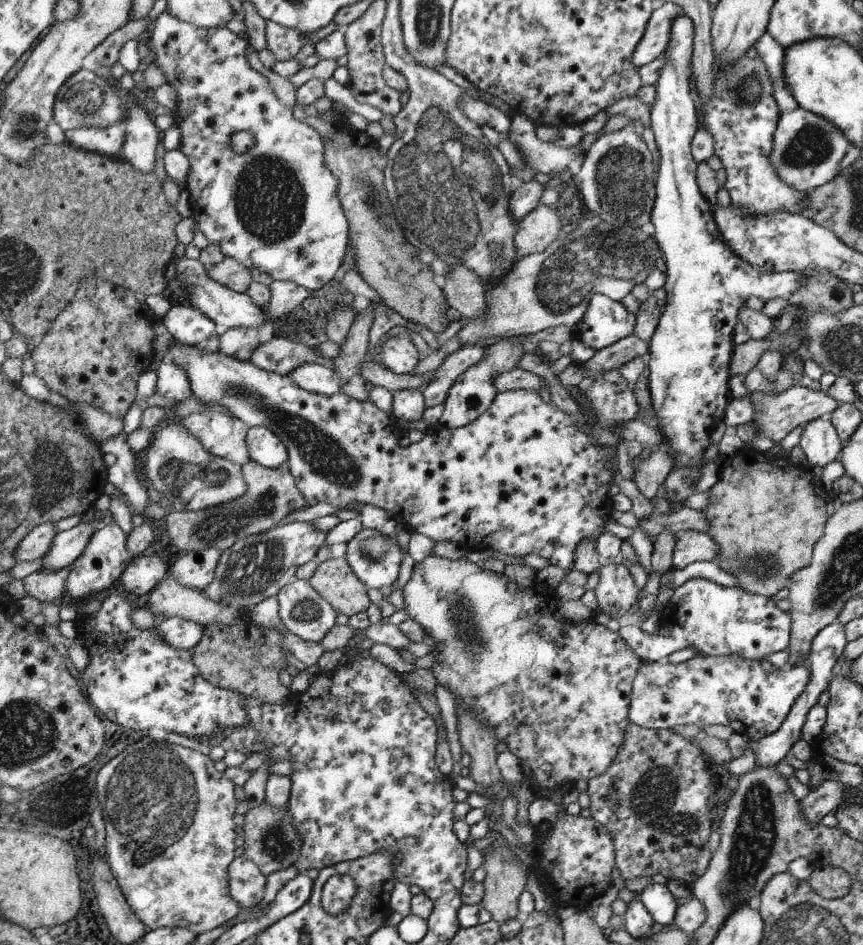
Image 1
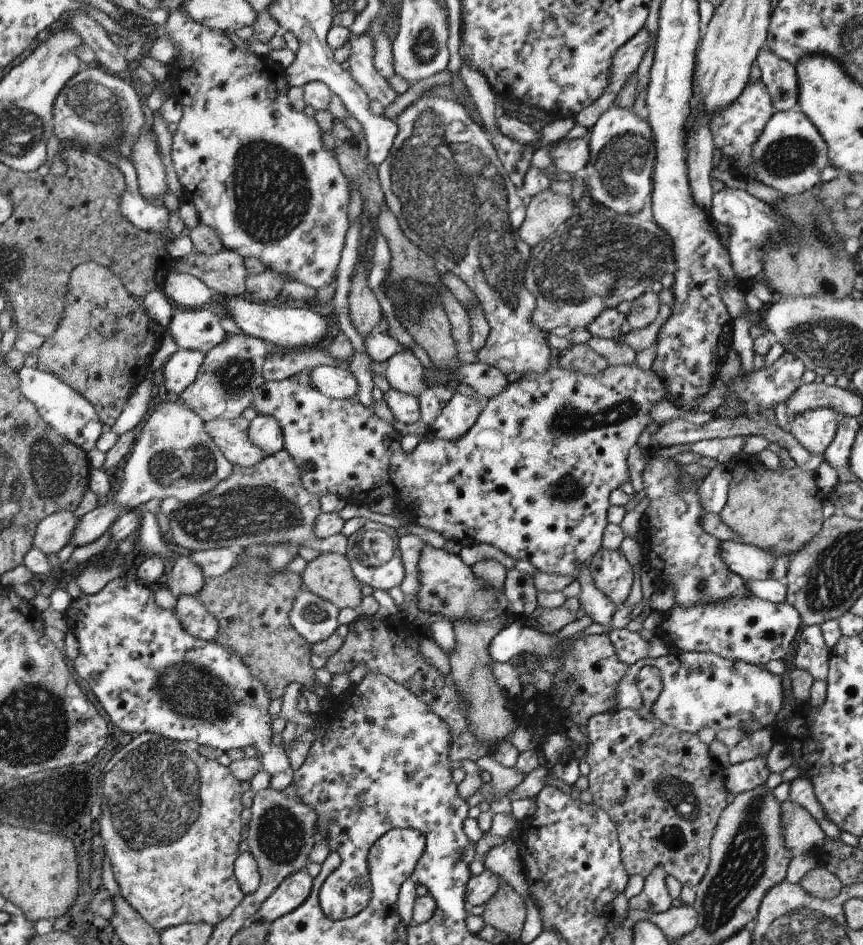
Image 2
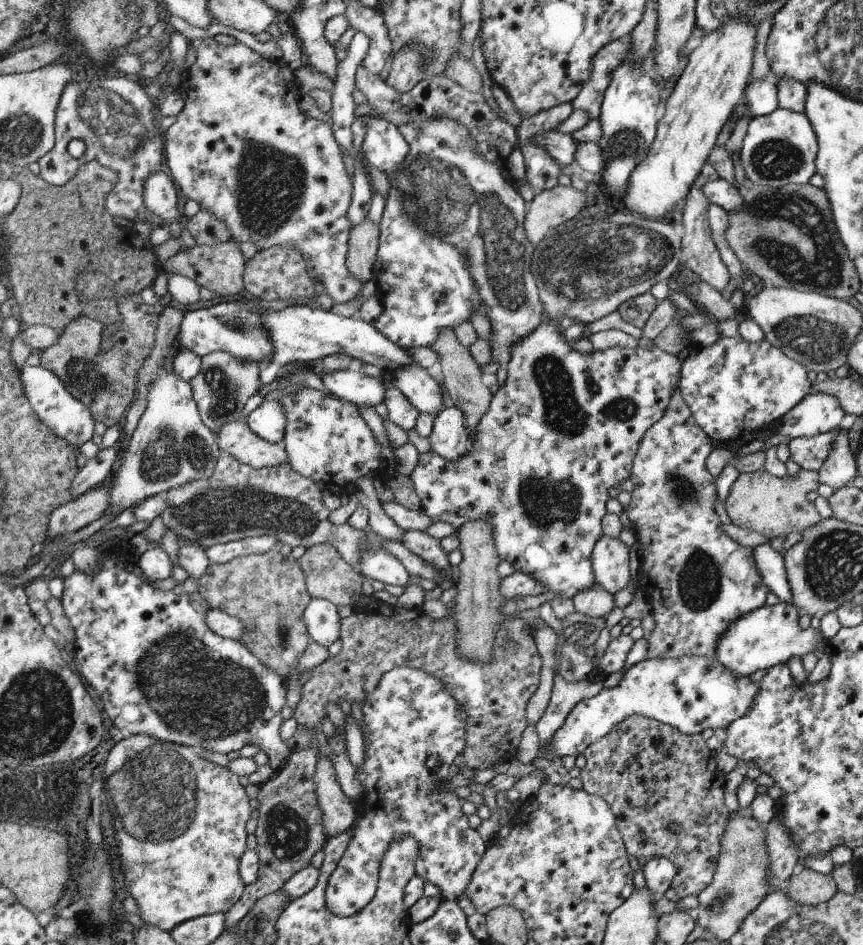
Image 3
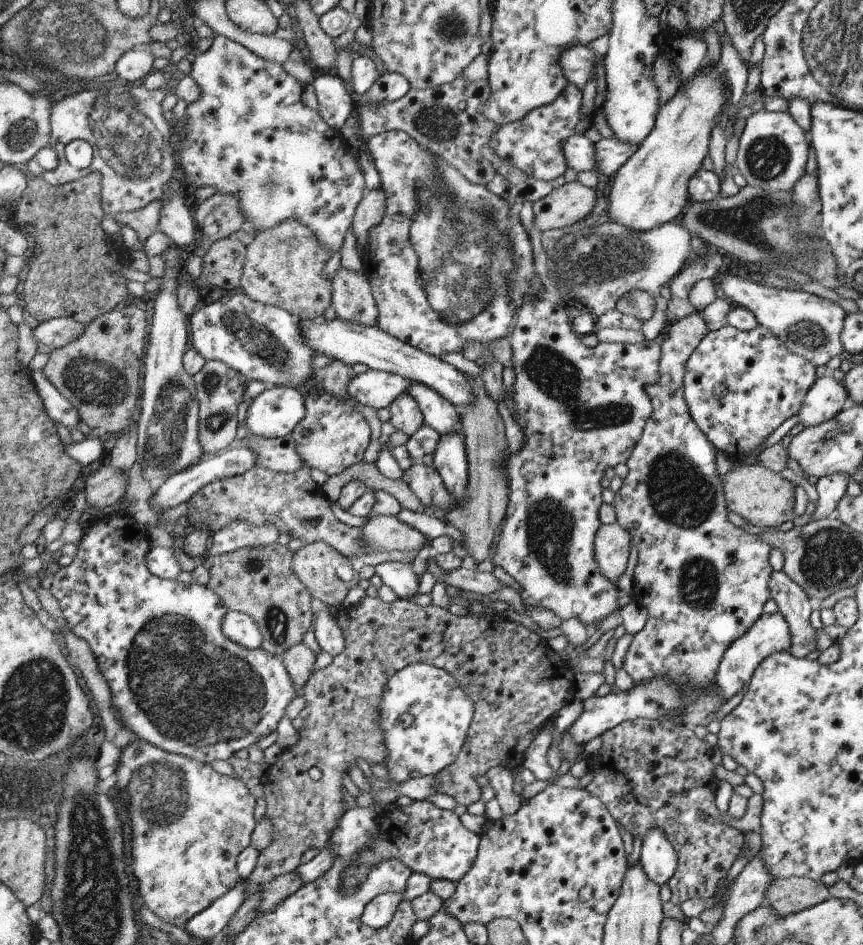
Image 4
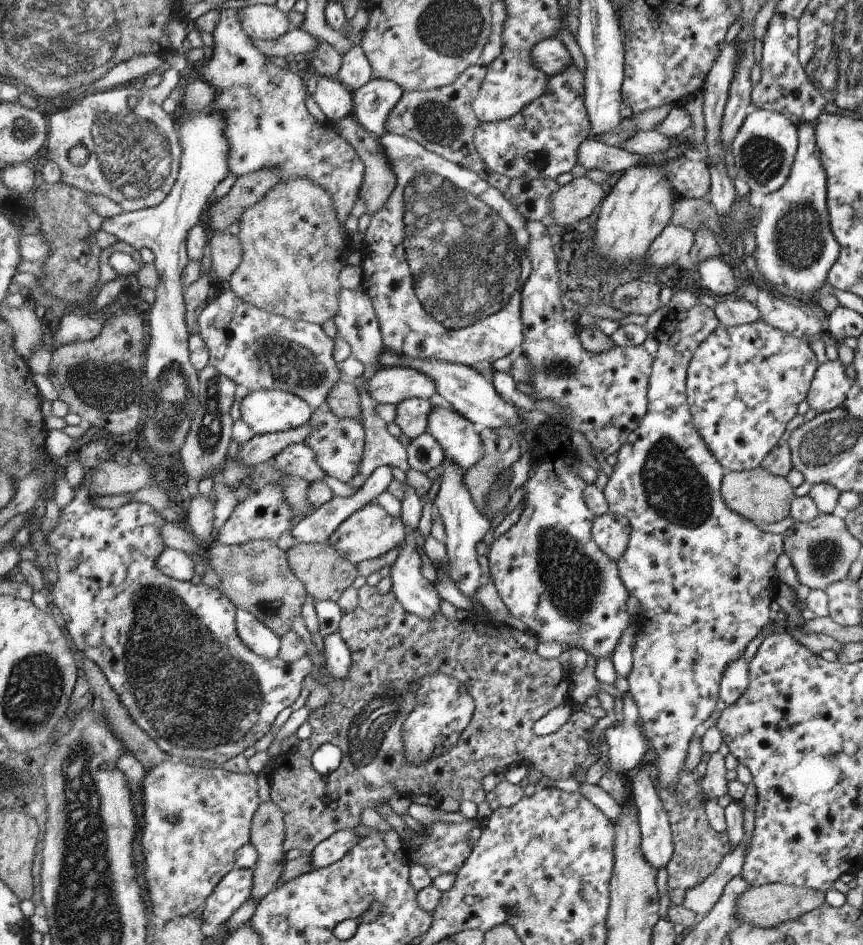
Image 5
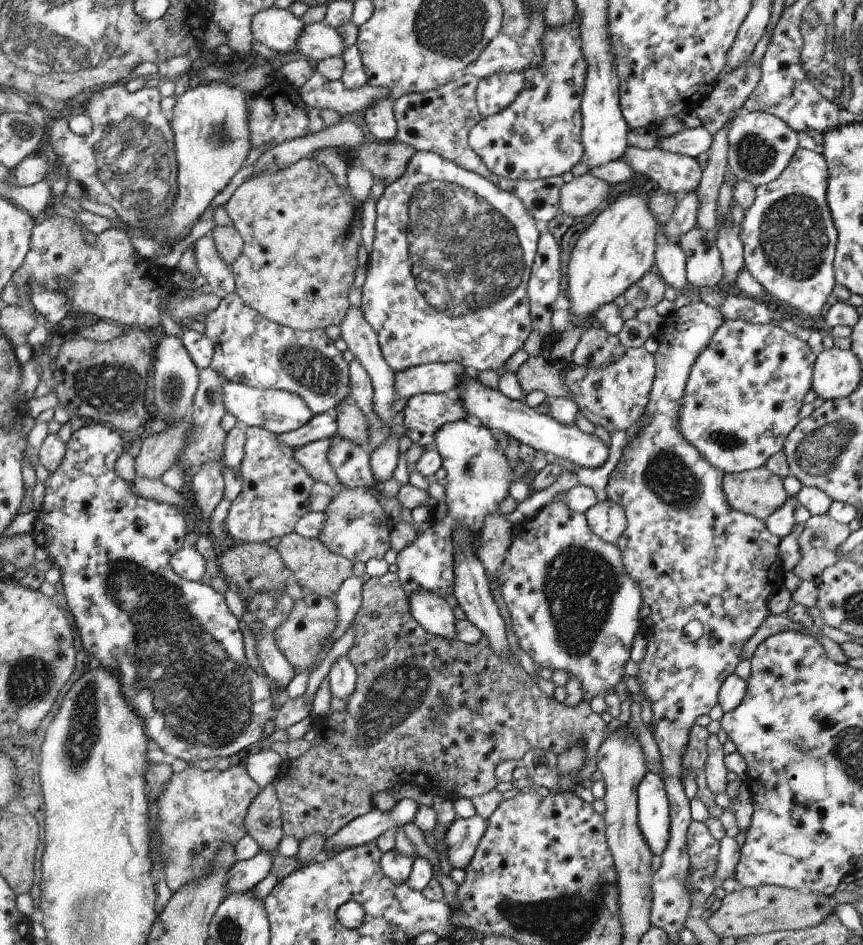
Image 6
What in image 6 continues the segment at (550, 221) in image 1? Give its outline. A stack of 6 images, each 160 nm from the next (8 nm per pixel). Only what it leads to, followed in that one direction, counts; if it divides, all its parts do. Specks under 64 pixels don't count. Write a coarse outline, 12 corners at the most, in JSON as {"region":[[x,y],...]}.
{"region":[[591,173],[560,190],[561,213],[588,216],[610,186]]}

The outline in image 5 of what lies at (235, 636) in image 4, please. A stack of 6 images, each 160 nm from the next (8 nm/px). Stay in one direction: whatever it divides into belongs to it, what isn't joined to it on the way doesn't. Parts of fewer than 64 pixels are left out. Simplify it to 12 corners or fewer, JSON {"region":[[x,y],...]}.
{"region":[[240,609],[238,633],[265,659],[279,656],[281,638]]}

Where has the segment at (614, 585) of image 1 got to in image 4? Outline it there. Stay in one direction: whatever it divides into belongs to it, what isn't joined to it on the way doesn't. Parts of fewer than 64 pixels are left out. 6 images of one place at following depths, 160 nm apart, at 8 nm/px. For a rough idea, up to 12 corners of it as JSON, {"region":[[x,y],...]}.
{"region":[[617,522],[595,536],[595,560],[608,580],[626,570],[630,538]]}

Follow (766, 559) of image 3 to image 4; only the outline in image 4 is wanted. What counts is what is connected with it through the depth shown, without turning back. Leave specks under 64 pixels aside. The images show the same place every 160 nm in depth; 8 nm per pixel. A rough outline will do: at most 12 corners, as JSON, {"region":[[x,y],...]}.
{"region":[[783,570],[768,581],[791,632],[789,652],[815,650],[810,613],[816,602]]}

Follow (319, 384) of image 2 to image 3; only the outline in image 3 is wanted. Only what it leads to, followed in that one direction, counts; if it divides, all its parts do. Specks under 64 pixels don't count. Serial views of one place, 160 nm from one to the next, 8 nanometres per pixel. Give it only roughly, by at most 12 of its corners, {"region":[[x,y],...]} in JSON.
{"region":[[358,367],[323,372],[325,391],[355,405],[384,402],[388,384]]}

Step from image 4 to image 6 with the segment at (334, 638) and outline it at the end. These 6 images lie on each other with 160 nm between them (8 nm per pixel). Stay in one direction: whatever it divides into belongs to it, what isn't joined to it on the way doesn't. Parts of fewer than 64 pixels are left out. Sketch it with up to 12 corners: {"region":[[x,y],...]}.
{"region":[[347,656],[330,666],[332,696],[348,702],[358,673]]}

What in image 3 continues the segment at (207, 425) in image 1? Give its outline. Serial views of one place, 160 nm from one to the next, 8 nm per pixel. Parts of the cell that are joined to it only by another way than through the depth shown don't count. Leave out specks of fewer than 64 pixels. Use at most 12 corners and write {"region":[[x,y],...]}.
{"region":[[244,419],[223,424],[221,451],[252,468],[287,462],[285,446]]}

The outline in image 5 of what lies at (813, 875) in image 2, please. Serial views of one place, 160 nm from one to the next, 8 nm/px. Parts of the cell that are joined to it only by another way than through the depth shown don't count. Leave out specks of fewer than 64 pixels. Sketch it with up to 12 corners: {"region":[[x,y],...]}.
{"region":[[786,883],[738,897],[738,921],[768,928],[818,908],[825,894]]}

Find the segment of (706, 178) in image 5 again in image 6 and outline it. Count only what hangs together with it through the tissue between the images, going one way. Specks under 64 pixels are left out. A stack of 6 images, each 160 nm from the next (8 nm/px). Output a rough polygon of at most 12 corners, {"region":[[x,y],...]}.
{"region":[[630,147],[621,160],[653,188],[694,192],[703,176],[693,157]]}

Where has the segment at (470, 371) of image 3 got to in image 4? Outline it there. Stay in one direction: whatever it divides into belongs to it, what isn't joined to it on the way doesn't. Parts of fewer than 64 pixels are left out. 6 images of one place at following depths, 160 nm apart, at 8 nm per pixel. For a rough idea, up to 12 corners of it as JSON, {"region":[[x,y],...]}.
{"region":[[483,384],[460,416],[467,503],[445,514],[476,564],[507,514],[509,446]]}

